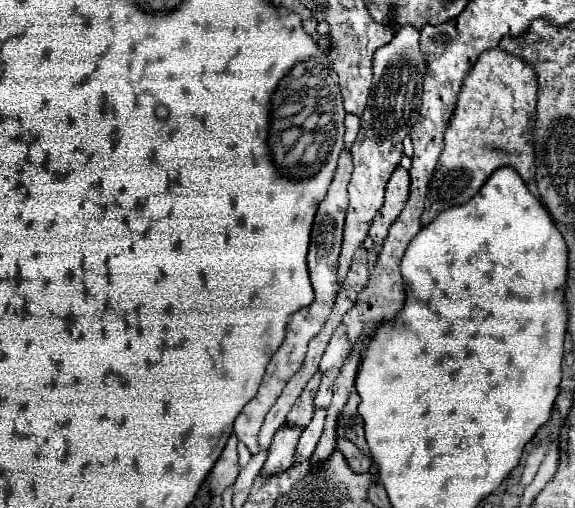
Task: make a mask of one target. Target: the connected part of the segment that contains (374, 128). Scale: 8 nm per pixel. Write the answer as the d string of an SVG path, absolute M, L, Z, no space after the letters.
M401 26L395 32L393 40L381 46L373 56L373 86L367 108L361 116L361 130L351 148L353 174L349 180L349 208L345 216L343 250L339 258L339 282L343 282L343 278L347 276L355 250L363 244L373 216L383 206L387 180L391 178L403 156L401 140L411 132L411 126L417 120L421 108L423 76L427 64L419 50L419 36L419 30L415 30L413 26Z

